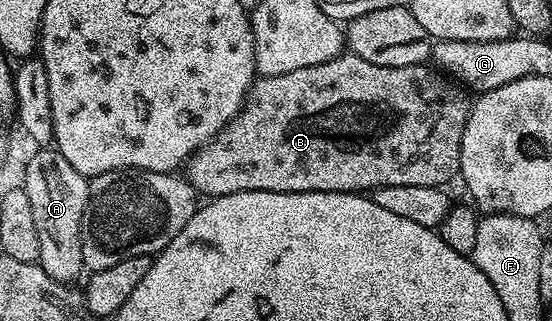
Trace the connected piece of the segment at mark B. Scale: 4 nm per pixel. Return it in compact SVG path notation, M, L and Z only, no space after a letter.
M341 52L334 60L326 60L322 64L310 64L310 68L294 68L294 72L282 72L278 76L257 77L244 97L244 107L240 109L217 132L201 150L196 151L186 163L188 183L197 195L209 199L221 198L234 192L282 192L283 194L305 194L306 192L322 192L323 194L354 194L371 192L386 184L426 184L427 186L447 187L447 182L460 173L460 145L462 132L468 123L470 98L451 77L428 64L419 66L383 66L370 64L370 60L362 60L362 56L351 52Z

